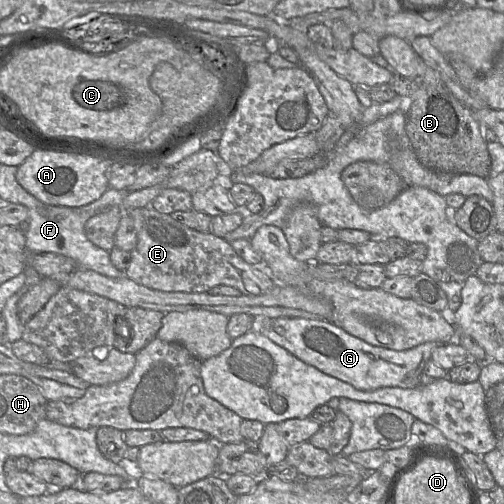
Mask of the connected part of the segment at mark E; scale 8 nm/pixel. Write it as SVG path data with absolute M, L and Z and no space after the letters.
M150 206L129 211L138 234L138 243L131 251L131 261L125 270L126 275L136 283L163 292L201 293L209 289L227 285L238 289L242 295L260 296L275 287L275 281L261 270L245 262L237 255L231 243L212 232L202 233L176 221L169 214L159 213Z

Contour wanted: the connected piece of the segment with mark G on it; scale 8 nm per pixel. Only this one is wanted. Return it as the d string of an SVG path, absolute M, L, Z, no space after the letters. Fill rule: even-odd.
M298 317L271 319L269 329L262 333L303 362L364 391L385 387L419 386L423 369L433 350L439 345L436 342L425 342L411 349L395 351L373 346L332 322Z

